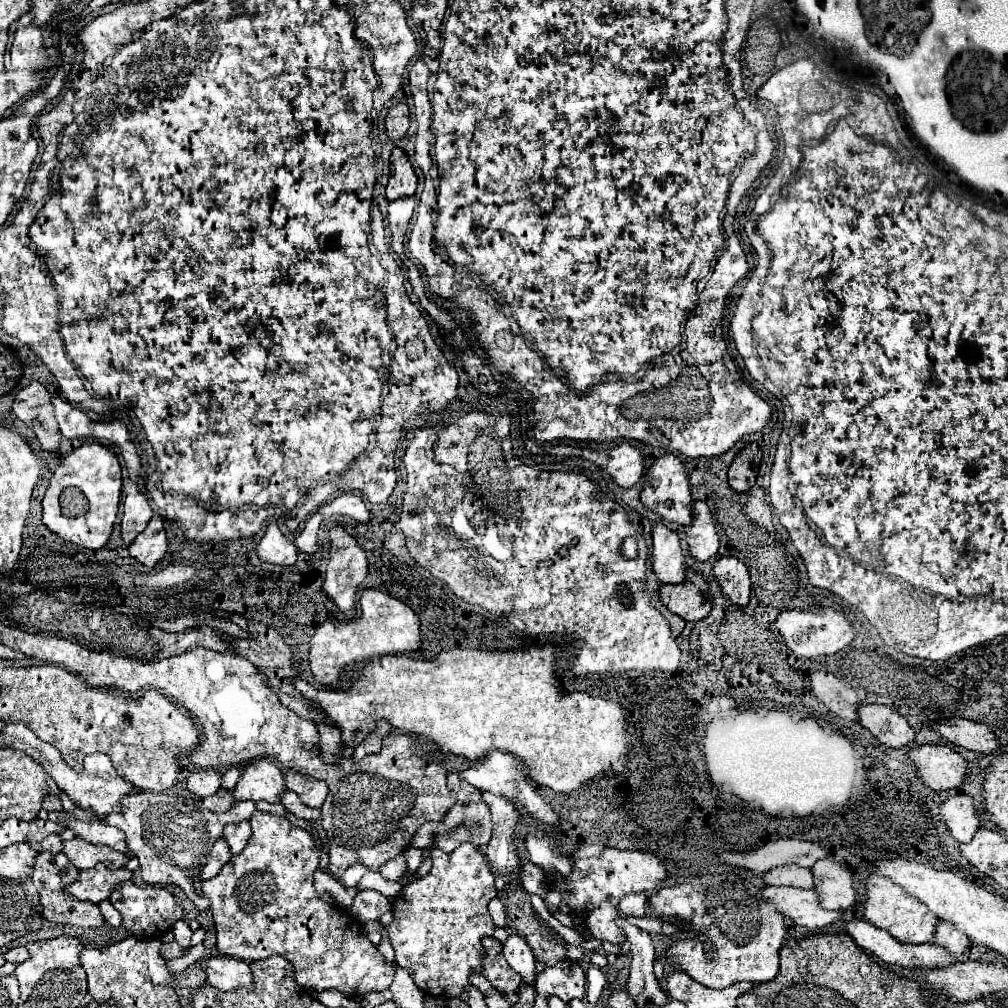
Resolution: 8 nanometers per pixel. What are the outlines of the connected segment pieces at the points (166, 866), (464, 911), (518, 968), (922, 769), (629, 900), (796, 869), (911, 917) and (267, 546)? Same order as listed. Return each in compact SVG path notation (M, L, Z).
M182 782L166 792L132 792L122 798L124 812L104 816L102 822L120 828L126 834L128 850L140 860L140 874L146 884L176 884L190 900L202 902L192 888L192 880L206 864L210 848L222 836L226 824L248 820L256 804L238 802L228 812L210 812L202 806L200 798L190 794Z
M470 842L458 846L452 854L432 848L430 856L432 870L424 878L402 886L392 902L394 920L384 930L396 952L396 966L406 968L424 994L452 998L470 986L470 974L482 972L484 950L480 940L496 930L488 902L498 892L484 854Z
M512 934L502 944L502 952L504 952L504 958L510 964L510 968L514 972L518 972L526 984L534 984L534 980L536 980L536 964L534 962L536 960L534 960L526 940L518 934Z
M926 744L926 746L918 746L908 750L908 756L912 760L912 764L916 766L916 776L932 790L950 790L956 788L966 774L966 760L954 752L950 746L946 744Z
M630 894L630 896L624 896L622 902L620 902L620 912L622 914L634 914L634 916L644 916L646 914L646 894Z
M796 864L778 866L774 870L768 870L762 876L762 880L768 886L794 886L794 888L802 888L802 890L814 888L812 872L808 868L802 868L802 866L796 866Z
M868 876L866 878L866 902L864 902L864 918L870 920L876 928L884 928L890 936L904 944L926 944L934 936L934 926L938 918L926 910L926 906L910 898L900 886L890 882L884 876Z
M270 522L266 528L266 534L262 536L260 544L256 546L256 554L260 560L268 564L284 564L290 566L298 558L296 546L280 532L276 522Z

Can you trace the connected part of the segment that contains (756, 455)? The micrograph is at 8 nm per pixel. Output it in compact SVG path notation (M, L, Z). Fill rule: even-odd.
M754 442L746 444L746 448L734 458L734 462L728 470L728 484L734 492L742 494L754 486L758 468L760 468L760 458L762 458L760 448Z

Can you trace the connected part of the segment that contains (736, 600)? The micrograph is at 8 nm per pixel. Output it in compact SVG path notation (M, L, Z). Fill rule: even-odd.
M734 556L718 558L714 564L714 578L722 588L722 594L734 606L746 606L750 596L750 574L748 568Z

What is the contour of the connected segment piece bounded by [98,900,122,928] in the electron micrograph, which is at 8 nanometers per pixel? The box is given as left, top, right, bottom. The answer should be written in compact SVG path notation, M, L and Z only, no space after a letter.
M104 900L104 902L100 902L98 906L100 906L102 916L104 916L104 920L106 920L108 924L112 924L112 926L116 926L116 928L122 924L122 916L120 916L120 912L112 906L110 900Z

